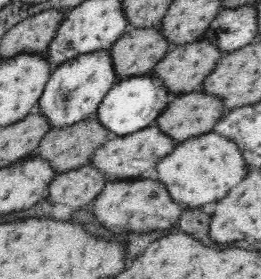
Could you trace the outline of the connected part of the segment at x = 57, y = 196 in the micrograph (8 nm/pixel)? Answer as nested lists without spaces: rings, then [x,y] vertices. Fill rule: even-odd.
[[[90,161],[79,168],[58,173],[49,185],[49,200],[79,210],[96,199],[107,182],[104,174]]]

